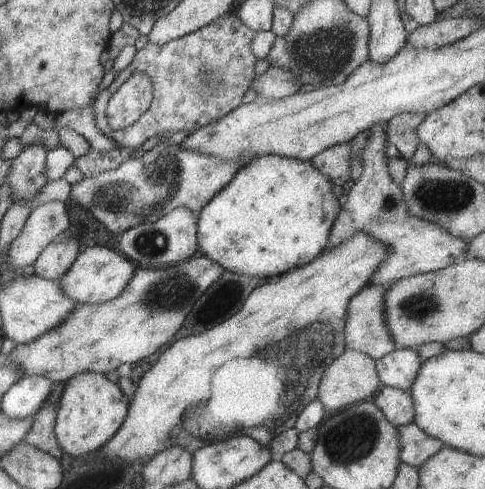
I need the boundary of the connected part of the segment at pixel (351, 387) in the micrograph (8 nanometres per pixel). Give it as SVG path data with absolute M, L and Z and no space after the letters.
M346 349L325 368L318 386L317 399L324 404L327 414L330 415L353 403L370 400L381 388L382 382L376 371L376 360L357 349Z

